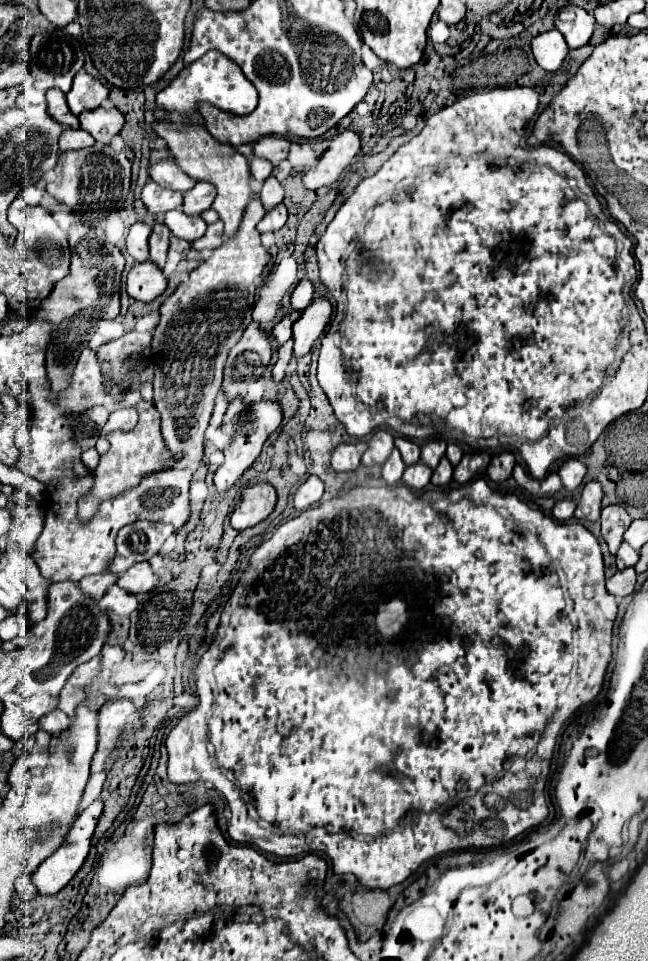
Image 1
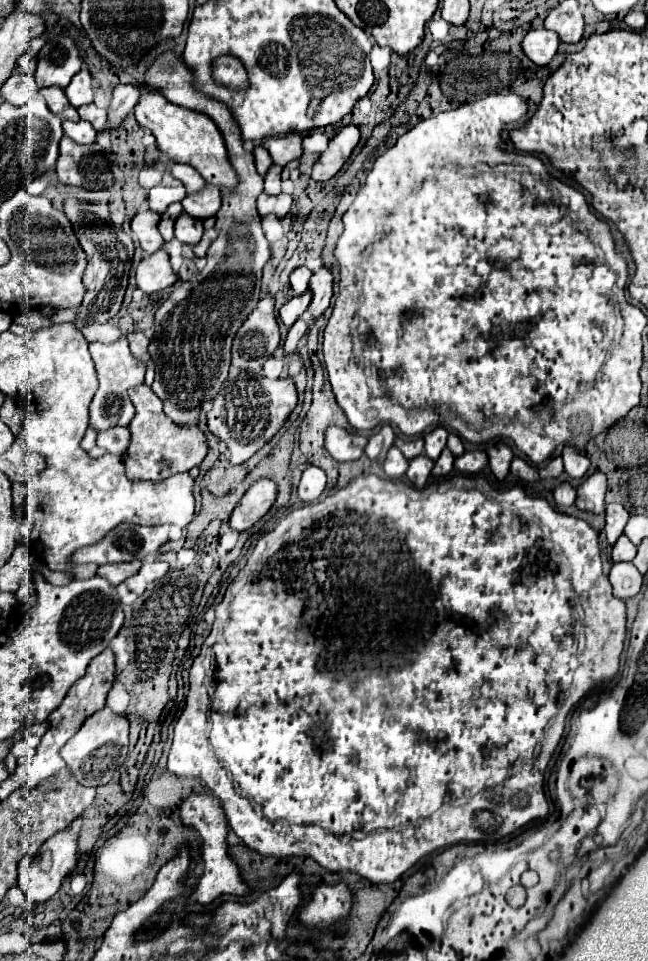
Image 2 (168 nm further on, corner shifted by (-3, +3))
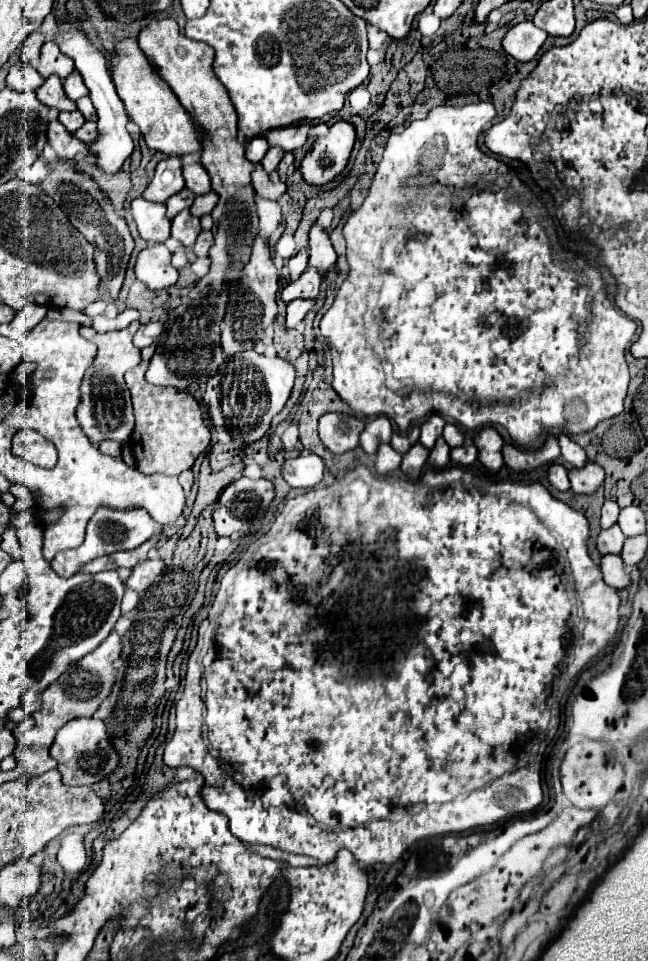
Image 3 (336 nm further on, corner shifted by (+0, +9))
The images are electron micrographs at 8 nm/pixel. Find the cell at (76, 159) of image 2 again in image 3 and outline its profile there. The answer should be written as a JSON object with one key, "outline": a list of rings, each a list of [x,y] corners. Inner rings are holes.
{"outline":[[[59,121],[49,123],[49,127],[47,127],[47,141],[55,149],[57,157],[61,157],[61,159],[75,159],[75,155],[79,151],[81,153],[89,153],[87,145],[81,143],[79,139],[75,139],[71,133],[67,133],[67,129]]]}

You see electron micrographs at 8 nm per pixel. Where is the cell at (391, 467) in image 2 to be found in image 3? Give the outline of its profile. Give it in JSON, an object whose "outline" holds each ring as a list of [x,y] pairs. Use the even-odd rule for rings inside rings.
{"outline":[[[381,443],[377,453],[375,453],[375,469],[377,469],[379,475],[387,475],[387,473],[399,469],[401,459],[403,459],[403,455],[397,453],[391,445]]]}

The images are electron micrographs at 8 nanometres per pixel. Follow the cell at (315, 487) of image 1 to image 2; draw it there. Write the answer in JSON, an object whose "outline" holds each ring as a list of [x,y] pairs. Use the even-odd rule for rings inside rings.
{"outline":[[[308,467],[302,473],[302,481],[298,485],[298,499],[302,503],[316,501],[326,489],[326,473],[320,467]]]}

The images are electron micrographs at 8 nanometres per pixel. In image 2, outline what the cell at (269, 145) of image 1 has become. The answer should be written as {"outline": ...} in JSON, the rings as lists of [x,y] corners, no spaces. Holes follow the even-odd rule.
{"outline":[[[288,133],[286,137],[268,137],[262,145],[268,149],[272,161],[280,167],[302,155],[302,137],[298,133]]]}

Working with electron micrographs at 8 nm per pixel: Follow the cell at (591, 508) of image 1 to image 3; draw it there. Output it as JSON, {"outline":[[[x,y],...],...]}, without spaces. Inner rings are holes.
{"outline":[[[589,461],[585,467],[581,469],[571,469],[569,471],[569,481],[571,481],[571,489],[575,493],[583,493],[583,495],[591,495],[595,493],[601,485],[603,485],[603,479],[605,479],[605,473],[603,469]]]}

